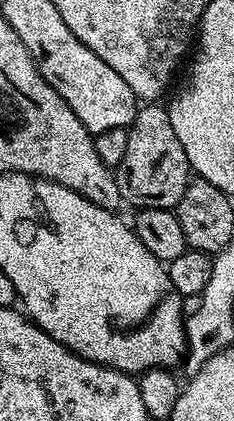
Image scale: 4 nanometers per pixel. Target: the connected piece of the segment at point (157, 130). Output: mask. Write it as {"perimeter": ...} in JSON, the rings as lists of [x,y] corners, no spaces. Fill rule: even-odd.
{"perimeter":[[[144,105],[139,108],[128,128],[130,142],[126,144],[126,154],[122,156],[116,171],[116,180],[120,190],[120,198],[132,209],[153,207],[171,211],[182,201],[182,193],[186,193],[190,182],[190,168],[186,149],[178,141],[174,133],[174,125],[170,125],[167,106]]]}

